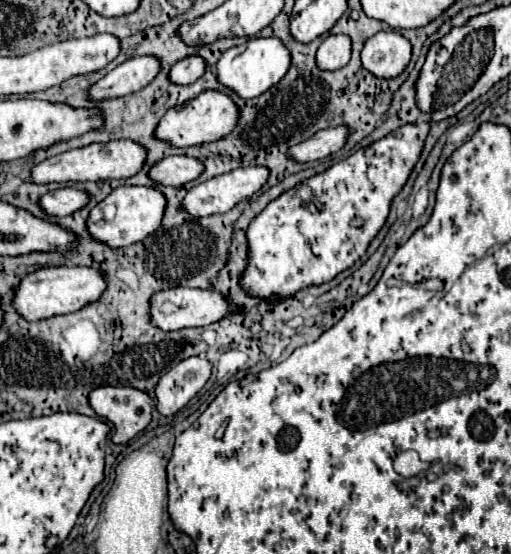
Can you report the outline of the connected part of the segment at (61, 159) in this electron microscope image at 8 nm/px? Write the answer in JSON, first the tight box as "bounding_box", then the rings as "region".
{"bounding_box":[30,139,146,185],"region":[[[120,139],[120,141],[110,141],[110,143],[94,143],[82,149],[72,149],[64,151],[60,155],[48,157],[42,163],[34,165],[30,169],[32,181],[46,185],[46,183],[68,183],[68,181],[104,181],[104,179],[126,179],[138,173],[144,165],[146,159],[146,149],[134,141]]]}

